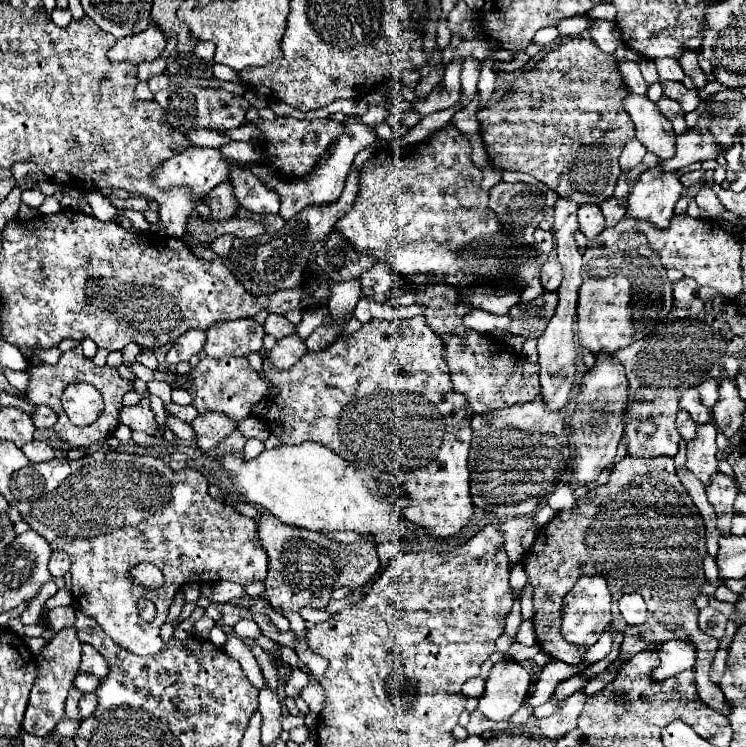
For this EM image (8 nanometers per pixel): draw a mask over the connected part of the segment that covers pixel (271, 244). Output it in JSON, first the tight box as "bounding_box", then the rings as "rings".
{"bounding_box":[228,166,360,294],"rings":[[[352,166],[346,178],[344,192],[334,204],[324,208],[308,206],[300,210],[296,216],[292,216],[292,220],[288,220],[284,228],[274,234],[262,234],[256,238],[238,238],[228,256],[232,262],[234,276],[242,282],[242,286],[250,294],[256,294],[256,290],[286,290],[286,288],[296,288],[296,284],[302,284],[314,242],[324,240],[328,232],[332,232],[332,224],[336,224],[336,220],[340,220],[352,208],[358,188],[360,188],[360,170]]]}

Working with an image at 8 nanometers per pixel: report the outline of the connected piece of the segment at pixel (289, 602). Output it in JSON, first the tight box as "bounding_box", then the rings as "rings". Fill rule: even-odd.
{"bounding_box":[258,514,380,612],"rings":[[[262,514],[258,522],[260,544],[268,552],[268,576],[264,580],[266,596],[274,608],[298,612],[302,606],[326,608],[332,586],[346,586],[350,590],[366,586],[380,570],[374,544],[336,544],[326,536],[280,524],[272,514]]]}

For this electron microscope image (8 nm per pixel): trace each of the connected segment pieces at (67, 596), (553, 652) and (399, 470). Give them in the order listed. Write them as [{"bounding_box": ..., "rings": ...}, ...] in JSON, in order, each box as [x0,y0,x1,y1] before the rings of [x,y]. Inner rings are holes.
[{"bounding_box":[46,588,74,608],"rings":[[[60,588],[52,598],[46,600],[46,608],[56,608],[56,606],[70,606],[74,602],[72,594],[66,588]]]},{"bounding_box":[524,458,728,712],"rings":[[[622,458],[610,468],[610,478],[604,486],[582,496],[574,512],[556,514],[538,530],[534,544],[526,552],[524,572],[532,586],[534,628],[540,648],[550,658],[570,666],[582,662],[588,646],[568,644],[564,636],[560,636],[560,604],[564,604],[568,588],[572,588],[580,576],[600,574],[608,580],[614,596],[613,622],[609,631],[622,632],[625,637],[638,636],[650,644],[662,642],[664,636],[678,638],[678,634],[682,640],[692,640],[692,644],[696,644],[693,670],[700,700],[718,712],[726,712],[728,706],[722,690],[708,678],[718,642],[712,636],[706,636],[698,626],[696,598],[706,582],[704,556],[708,554],[704,532],[704,520],[696,512],[684,484],[680,484],[672,458]],[[630,592],[642,594],[648,604],[648,618],[640,626],[616,621],[623,620],[618,600]]]},{"bounding_box":[252,316,474,538],"rings":[[[424,316],[410,320],[370,320],[356,334],[338,338],[324,350],[306,352],[288,372],[266,364],[264,372],[274,382],[274,388],[278,388],[278,394],[272,390],[272,396],[252,412],[266,420],[282,444],[320,442],[384,484],[384,488],[402,488],[408,502],[402,510],[406,520],[430,530],[438,538],[448,538],[460,532],[474,514],[466,462],[474,412],[466,398],[452,390],[442,354],[444,342],[426,326]]]}]

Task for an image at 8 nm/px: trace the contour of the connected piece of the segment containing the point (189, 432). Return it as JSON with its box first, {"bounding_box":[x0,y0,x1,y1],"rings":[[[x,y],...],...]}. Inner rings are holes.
{"bounding_box":[166,414,196,440],"rings":[[[168,414],[166,416],[166,424],[168,424],[168,428],[178,436],[178,438],[182,438],[182,440],[194,440],[196,436],[194,436],[194,430],[192,430],[192,426],[190,424],[186,424],[186,422],[182,422],[182,420],[178,420],[176,416],[172,416],[172,414]]]}

